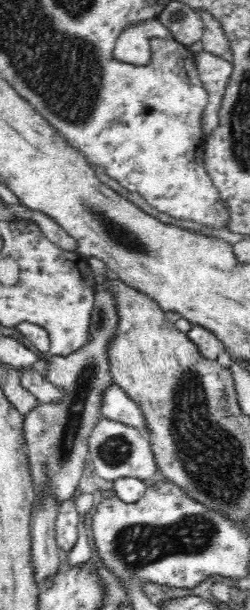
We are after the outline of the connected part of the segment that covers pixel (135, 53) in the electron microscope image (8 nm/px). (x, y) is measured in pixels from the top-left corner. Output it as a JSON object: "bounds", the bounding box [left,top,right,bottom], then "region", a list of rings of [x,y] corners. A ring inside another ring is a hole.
{"bounds":[113,19,173,66],"region":[[[158,19],[126,28],[117,39],[113,56],[121,62],[147,66],[152,59],[149,40],[155,36],[165,40],[173,40],[172,32]]]}

